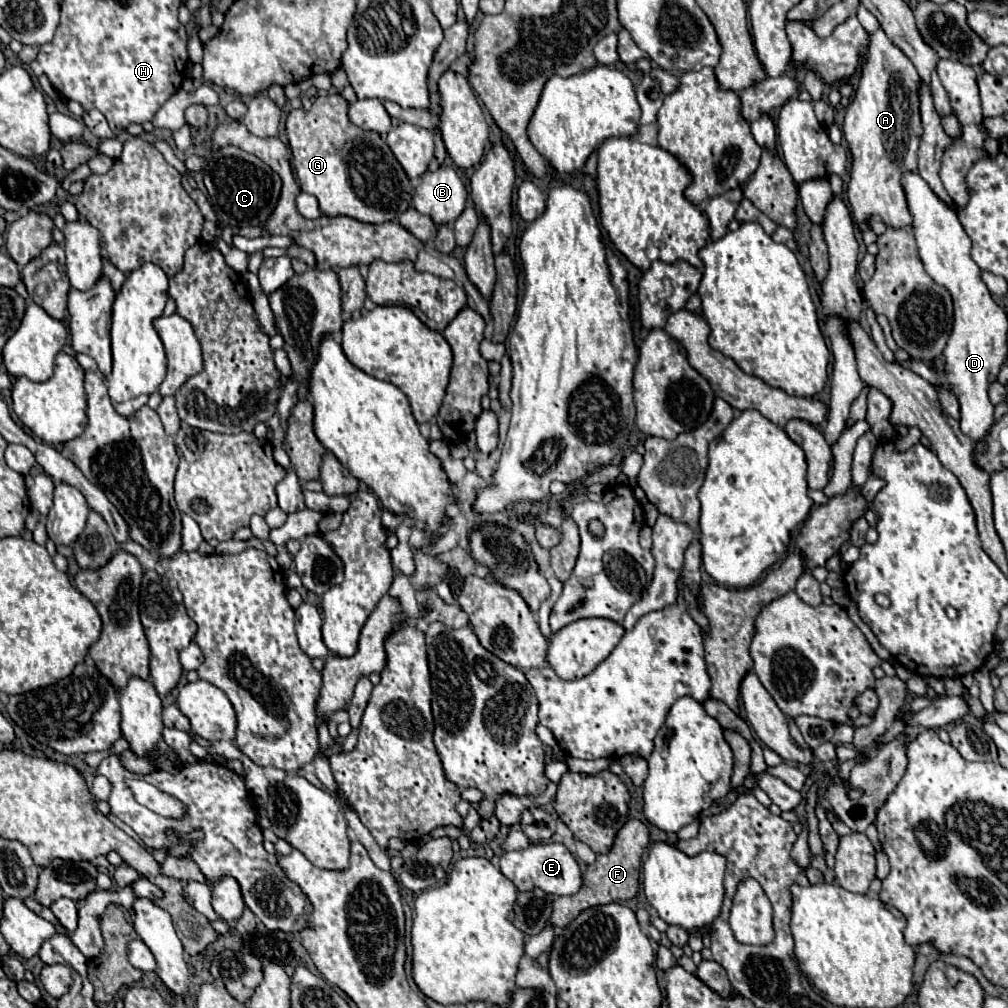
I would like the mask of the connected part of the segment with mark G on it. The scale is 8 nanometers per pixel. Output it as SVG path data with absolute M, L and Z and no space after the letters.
M321 93L311 111L293 109L287 115L287 137L301 191L315 195L327 217L347 215L361 223L399 221L409 209L415 187L387 143L371 131L361 131L347 117L349 103L339 93Z

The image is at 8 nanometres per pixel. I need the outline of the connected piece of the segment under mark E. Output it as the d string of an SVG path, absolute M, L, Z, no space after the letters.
M561 843L531 845L521 851L505 851L501 855L501 873L515 883L519 891L531 891L535 887L551 895L573 895L581 887L581 869L571 851Z

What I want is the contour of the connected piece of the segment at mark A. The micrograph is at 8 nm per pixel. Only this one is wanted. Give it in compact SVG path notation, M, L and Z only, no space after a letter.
M883 29L871 33L859 87L843 123L843 135L851 151L847 197L859 231L865 231L865 221L871 215L881 217L887 227L907 227L913 221L905 203L901 175L905 171L917 171L917 143L921 139L917 87L921 87L921 79L911 59L889 43Z

